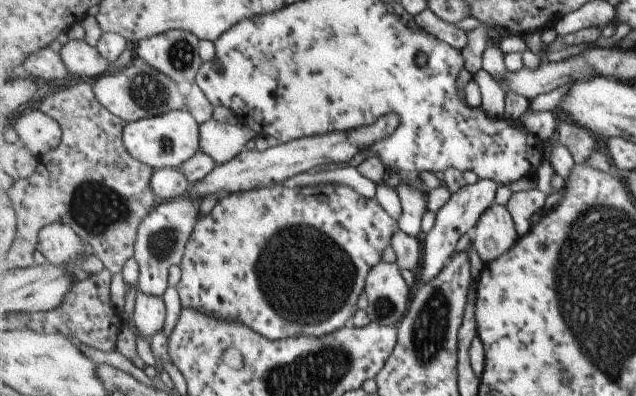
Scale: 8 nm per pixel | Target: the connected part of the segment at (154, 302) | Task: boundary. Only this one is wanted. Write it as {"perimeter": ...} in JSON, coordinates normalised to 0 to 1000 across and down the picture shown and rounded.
{"perimeter":[[[217,727],[208,821],[220,856],[236,861],[248,836],[256,836],[263,803],[263,775],[256,753],[230,747]]]}

